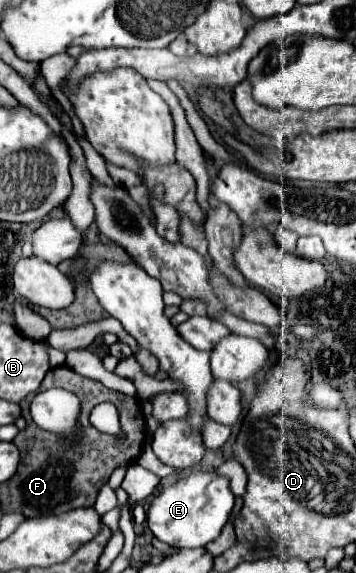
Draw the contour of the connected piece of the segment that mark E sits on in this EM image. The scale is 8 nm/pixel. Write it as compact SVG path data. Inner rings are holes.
M194 472L184 480L164 488L150 504L148 526L152 534L176 548L196 548L212 542L220 536L222 526L234 506L234 494L228 488L228 480L216 472Z

